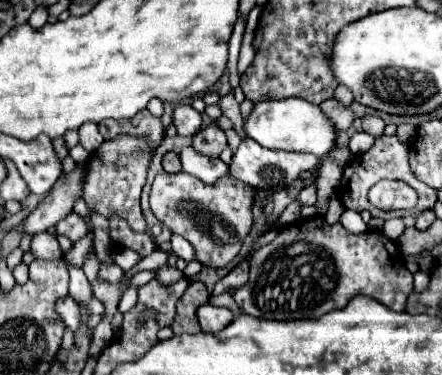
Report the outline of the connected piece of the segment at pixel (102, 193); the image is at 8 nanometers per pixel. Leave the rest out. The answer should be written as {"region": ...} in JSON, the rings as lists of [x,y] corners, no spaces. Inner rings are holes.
{"region":[[[117,136],[117,140],[103,142],[99,150],[93,152],[89,158],[89,168],[83,184],[83,200],[89,208],[89,216],[101,214],[109,218],[115,214],[123,218],[131,230],[145,232],[147,224],[139,208],[139,196],[153,154],[155,150],[149,148],[149,144],[145,144],[143,136]]]}

